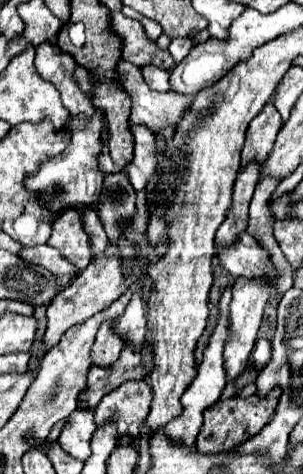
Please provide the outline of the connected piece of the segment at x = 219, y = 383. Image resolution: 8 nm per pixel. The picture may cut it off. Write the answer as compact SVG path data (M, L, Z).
M225 289L221 301L219 301L219 323L217 323L217 329L213 331L211 335L211 341L205 349L205 357L203 357L203 363L199 365L197 369L197 377L193 379L193 383L189 385L189 389L183 393L181 397L181 403L183 403L183 413L173 419L171 423L167 423L165 427L165 435L177 443L183 443L185 447L193 447L195 439L197 439L197 433L199 433L199 427L203 423L203 411L209 409L211 405L215 405L219 401L219 395L225 387L225 369L223 369L223 345L225 345L225 339L229 335L229 303L231 303L231 289Z

